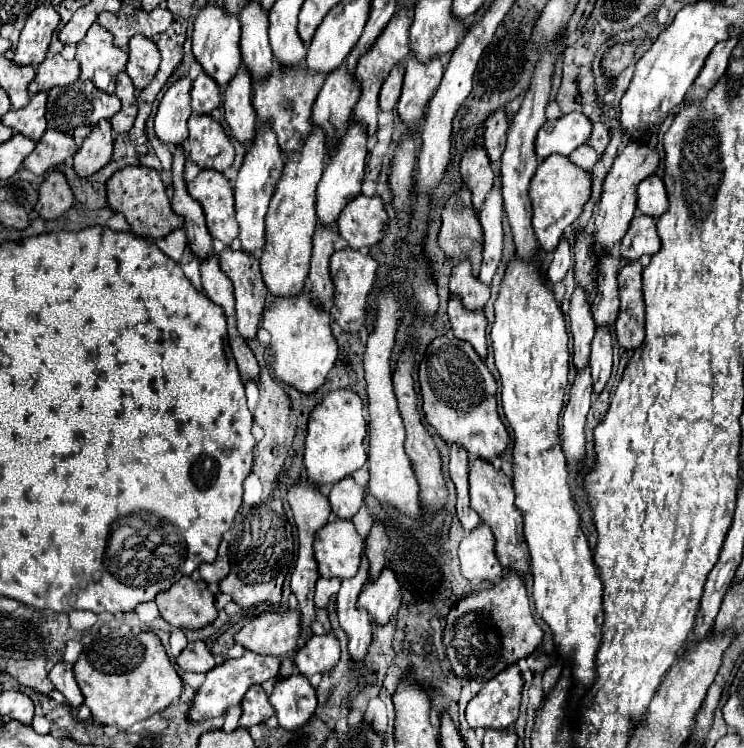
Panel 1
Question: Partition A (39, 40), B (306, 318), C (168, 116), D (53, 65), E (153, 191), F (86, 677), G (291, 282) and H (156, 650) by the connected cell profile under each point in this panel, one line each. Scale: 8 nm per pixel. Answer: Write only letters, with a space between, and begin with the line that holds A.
A
B
C
D
E
F H
G

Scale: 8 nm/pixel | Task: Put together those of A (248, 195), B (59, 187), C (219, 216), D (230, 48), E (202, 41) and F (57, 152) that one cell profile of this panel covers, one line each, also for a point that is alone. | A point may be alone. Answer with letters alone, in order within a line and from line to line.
A
B
C
D E
F

